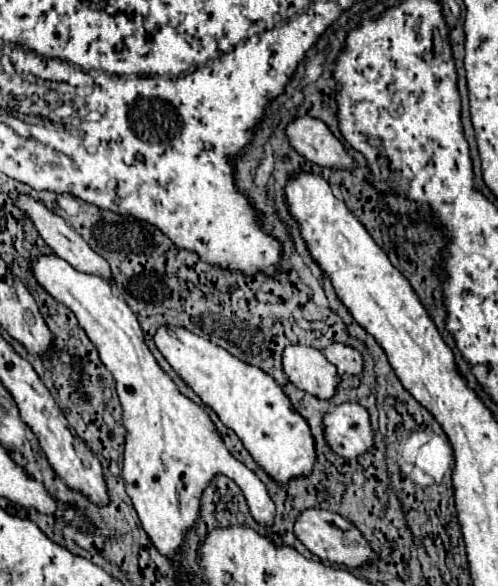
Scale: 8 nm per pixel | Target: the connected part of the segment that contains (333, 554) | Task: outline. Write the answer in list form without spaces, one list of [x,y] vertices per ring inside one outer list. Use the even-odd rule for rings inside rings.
[[[312,507],[312,509],[302,511],[298,515],[298,521],[294,523],[294,535],[302,541],[302,545],[312,555],[318,555],[322,561],[340,563],[346,567],[360,567],[376,557],[374,551],[368,547],[368,541],[360,535],[360,531],[350,521],[346,521],[342,515],[330,513],[326,509]]]

